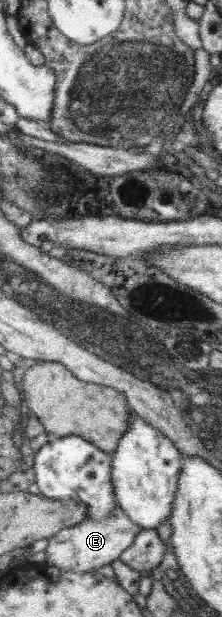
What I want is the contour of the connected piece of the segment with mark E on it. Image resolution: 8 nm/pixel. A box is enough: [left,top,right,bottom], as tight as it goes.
[45,507,142,573]

